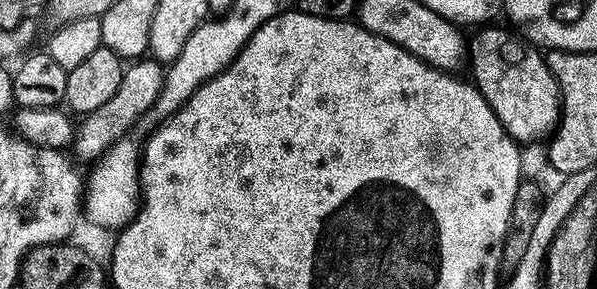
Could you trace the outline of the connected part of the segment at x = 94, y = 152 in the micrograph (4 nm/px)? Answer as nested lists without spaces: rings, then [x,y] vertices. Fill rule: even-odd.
[[[137,59],[126,68],[123,75],[123,83],[119,83],[119,91],[103,103],[95,112],[88,114],[85,127],[76,132],[75,150],[83,157],[100,159],[105,150],[120,141],[130,132],[129,128],[140,119],[144,113],[148,114],[153,104],[161,95],[161,89],[165,83],[165,72],[162,62],[156,59]]]

